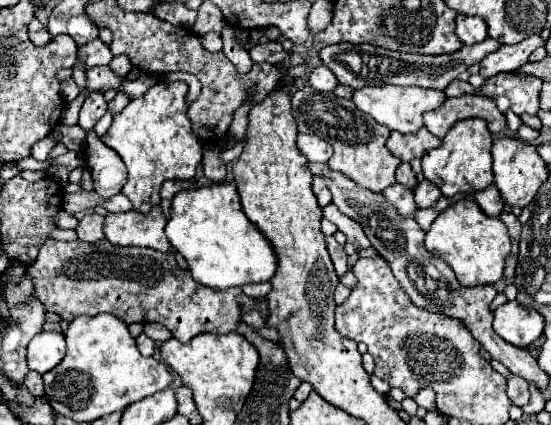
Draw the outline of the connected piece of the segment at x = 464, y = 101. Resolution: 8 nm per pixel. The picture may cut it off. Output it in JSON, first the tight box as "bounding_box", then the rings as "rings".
{"bounding_box":[425,94,505,140],"rings":[[[463,94],[459,98],[447,98],[437,110],[425,112],[425,128],[439,140],[445,138],[447,130],[465,118],[483,118],[493,136],[505,130],[505,116],[497,110],[495,102],[481,94]]]}

